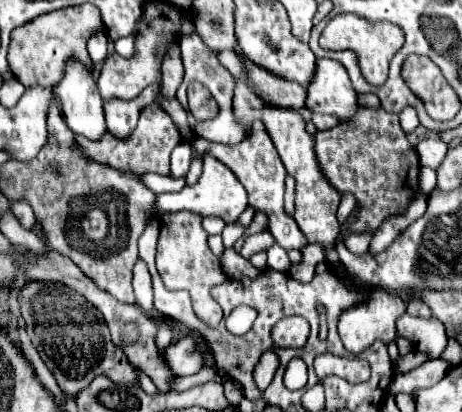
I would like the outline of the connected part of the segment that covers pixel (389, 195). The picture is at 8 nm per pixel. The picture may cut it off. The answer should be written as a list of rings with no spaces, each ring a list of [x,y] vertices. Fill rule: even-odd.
[[[360,107],[350,125],[338,125],[328,131],[318,131],[316,139],[316,157],[320,161],[322,173],[326,179],[340,191],[352,191],[360,203],[358,221],[352,227],[354,231],[366,231],[382,223],[384,217],[400,213],[406,209],[408,201],[418,189],[418,157],[414,147],[408,143],[398,115],[382,107],[368,109]]]

